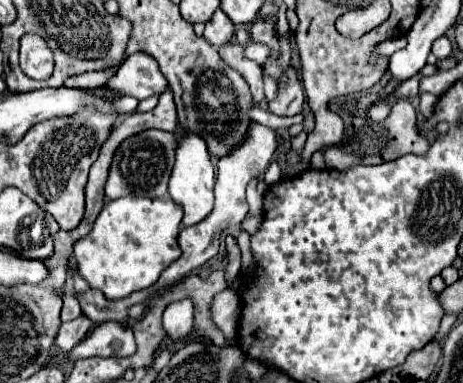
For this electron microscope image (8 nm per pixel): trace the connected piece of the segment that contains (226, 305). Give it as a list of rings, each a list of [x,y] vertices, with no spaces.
[[[225,289],[215,295],[213,299],[213,321],[215,325],[225,333],[225,337],[231,341],[237,335],[237,317],[241,309],[241,299],[237,293]]]

